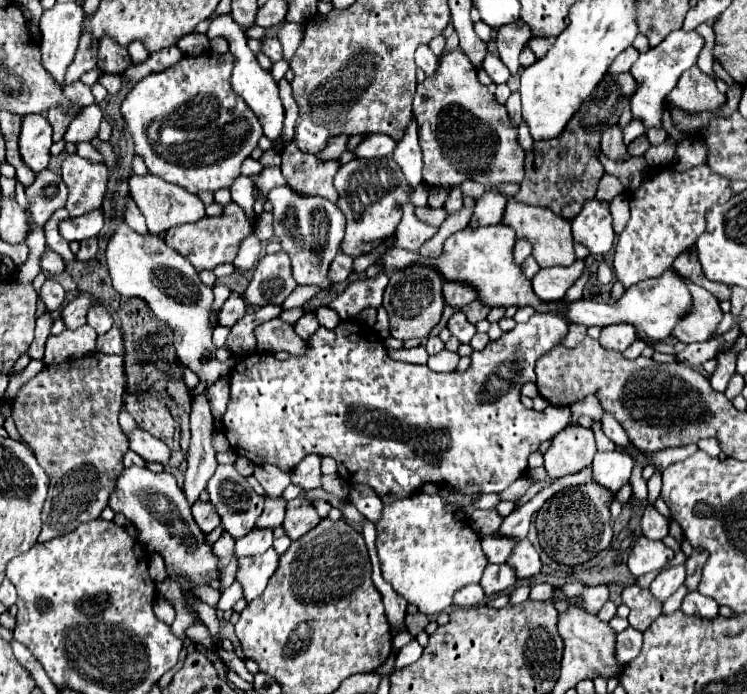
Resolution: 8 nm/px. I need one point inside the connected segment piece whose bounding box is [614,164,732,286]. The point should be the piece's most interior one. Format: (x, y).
(668, 211)

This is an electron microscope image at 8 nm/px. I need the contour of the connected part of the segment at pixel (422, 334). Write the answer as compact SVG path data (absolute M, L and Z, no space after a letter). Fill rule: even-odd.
M408 266L408 270L392 270L390 282L384 290L384 308L390 318L390 334L398 340L426 338L442 318L444 278L432 266Z

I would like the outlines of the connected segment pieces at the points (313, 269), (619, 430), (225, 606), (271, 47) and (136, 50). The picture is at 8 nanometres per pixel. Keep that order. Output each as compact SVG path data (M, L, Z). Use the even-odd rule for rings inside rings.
M288 184L272 188L268 192L268 200L274 206L274 234L292 260L294 280L298 284L318 284L322 290L330 288L326 272L344 238L344 214L340 208L326 198L300 194Z
M604 412L602 415L602 430L617 446L634 447L624 428L622 428L614 416L608 412Z
M234 581L234 583L222 593L217 609L222 611L232 609L234 604L242 598L242 595L242 586L239 582Z
M266 38L266 40L262 42L262 50L264 50L266 56L272 58L272 62L282 60L282 44L280 44L278 38Z
M132 42L128 48L130 48L128 52L130 52L130 58L132 58L134 64L142 64L142 62L146 62L148 56L150 56L148 50L142 46L142 42Z

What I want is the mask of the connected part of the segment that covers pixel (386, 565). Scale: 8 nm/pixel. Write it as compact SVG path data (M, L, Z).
M420 490L384 504L382 516L374 526L378 532L376 552L384 580L392 584L396 594L408 600L408 604L416 604L426 616L448 610L456 590L470 582L480 582L488 566L478 532L468 520L456 520L436 492L426 494Z

